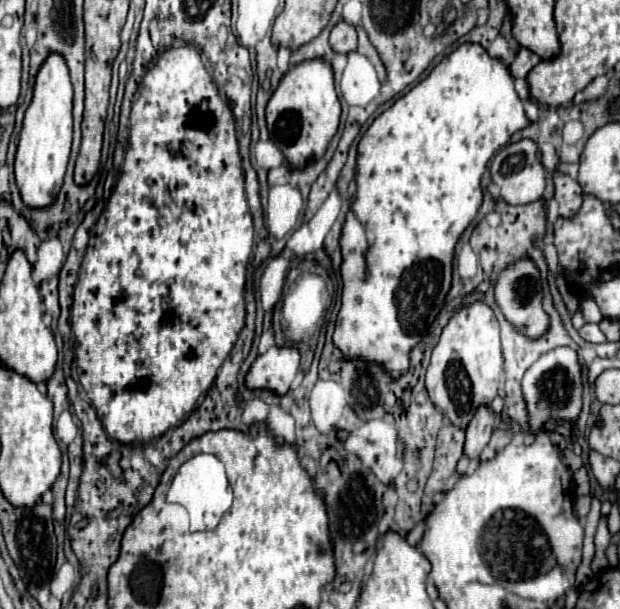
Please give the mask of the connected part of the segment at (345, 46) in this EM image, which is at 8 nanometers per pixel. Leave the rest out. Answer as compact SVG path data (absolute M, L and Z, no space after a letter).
M340 21L330 33L330 47L342 55L348 55L350 51L354 51L356 49L356 29Z

